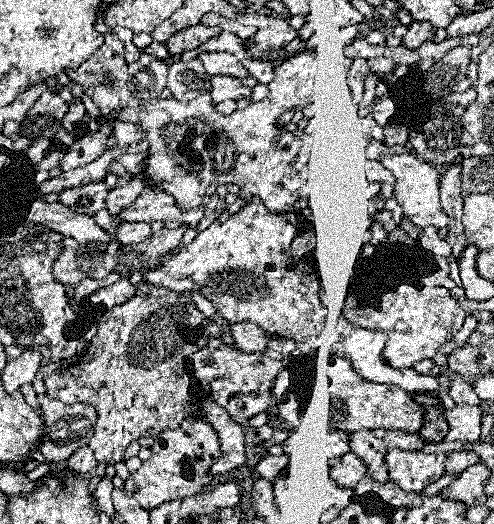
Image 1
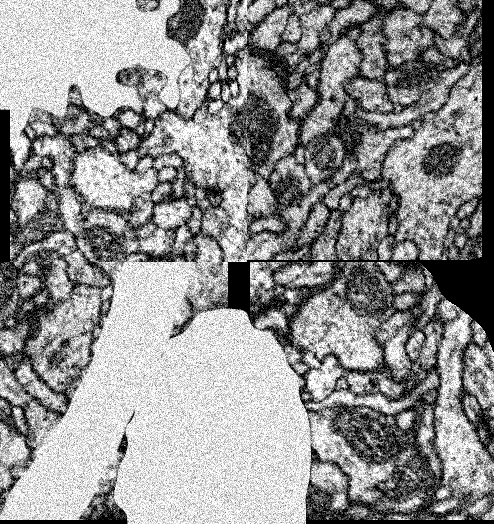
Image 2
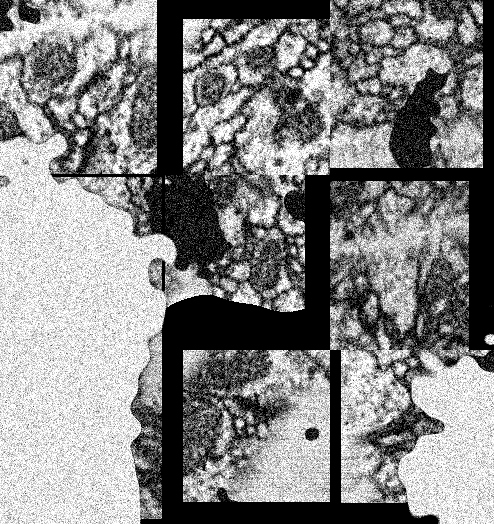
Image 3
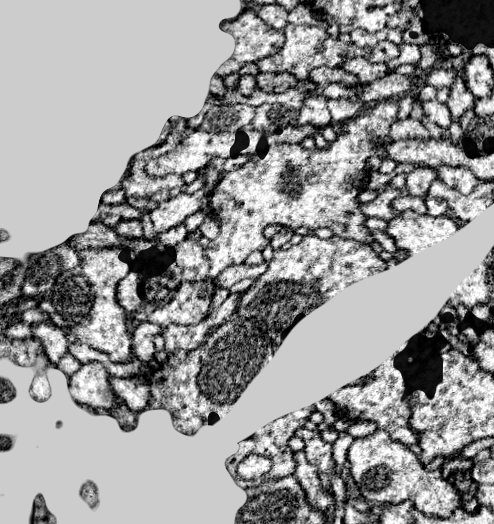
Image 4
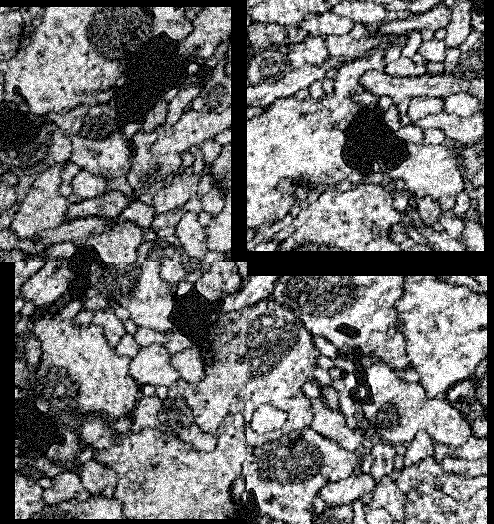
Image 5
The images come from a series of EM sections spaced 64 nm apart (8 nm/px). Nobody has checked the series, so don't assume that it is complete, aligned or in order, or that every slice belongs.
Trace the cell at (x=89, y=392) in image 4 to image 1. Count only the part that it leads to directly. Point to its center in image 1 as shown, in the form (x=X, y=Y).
(x=23, y=371)

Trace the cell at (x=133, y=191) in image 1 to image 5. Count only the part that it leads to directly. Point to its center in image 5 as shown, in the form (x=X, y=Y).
(x=162, y=221)

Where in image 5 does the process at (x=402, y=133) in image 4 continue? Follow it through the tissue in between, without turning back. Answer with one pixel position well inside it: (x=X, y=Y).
(x=404, y=67)

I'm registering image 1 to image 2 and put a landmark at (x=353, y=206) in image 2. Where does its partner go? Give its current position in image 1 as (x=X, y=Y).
(x=141, y=31)

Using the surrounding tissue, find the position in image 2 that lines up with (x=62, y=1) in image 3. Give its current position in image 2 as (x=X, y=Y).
(x=261, y=44)

